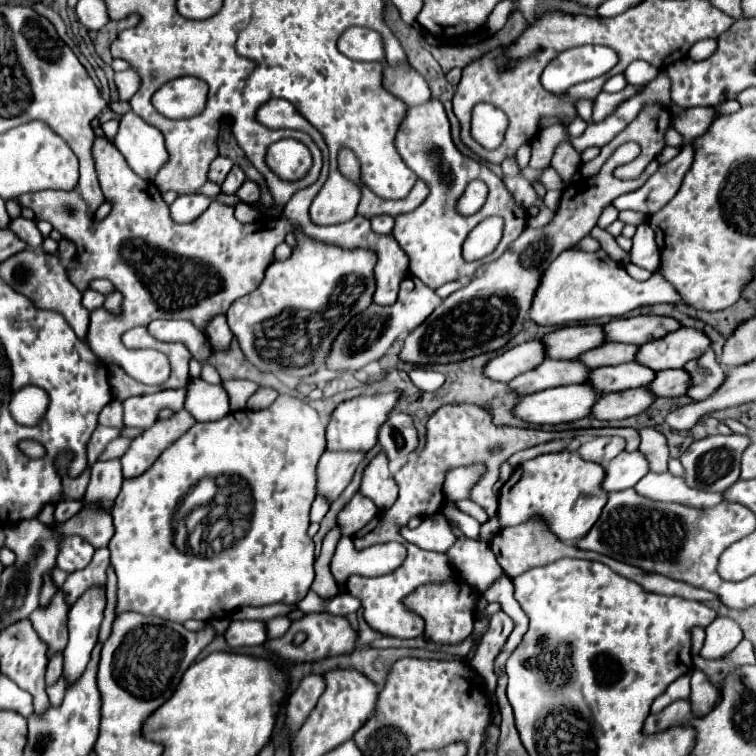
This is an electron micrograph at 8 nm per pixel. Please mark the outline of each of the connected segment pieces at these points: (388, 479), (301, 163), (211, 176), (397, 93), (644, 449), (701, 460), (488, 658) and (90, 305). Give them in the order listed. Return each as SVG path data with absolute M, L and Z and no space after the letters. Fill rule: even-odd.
M380 451L364 471L360 493L370 497L378 509L390 509L398 497L398 485L388 471L388 459Z
M280 139L266 151L266 165L284 181L302 179L312 167L312 155L296 139Z
M216 157L216 159L210 163L210 169L208 169L208 181L222 185L222 181L226 179L228 171L232 169L232 165L234 165L234 163L232 163L230 159L224 159L224 157Z
M382 63L382 67L384 67L384 89L390 91L394 97L402 99L406 105L420 105L432 97L426 79L408 63L400 65Z
M640 429L640 447L638 451L648 459L650 471L654 473L666 473L668 471L668 445L666 445L666 437L652 429Z
M730 433L730 435L710 435L704 437L700 441L694 441L680 457L684 469L686 469L686 485L694 487L694 489L702 489L702 491L724 491L734 483L734 469L736 463L740 461L742 453L746 451L746 447L752 443L752 439L748 435L738 435L738 433Z
M498 611L498 613L490 615L488 629L480 635L478 645L476 645L476 653L470 661L472 669L486 681L486 691L490 695L494 695L494 689L496 689L494 660L496 655L502 651L502 647L504 647L506 639L510 637L512 629L514 629L514 621L504 611Z
M88 289L88 291L82 295L82 305L84 305L88 311L94 311L94 309L98 309L98 307L104 305L104 299L106 299L106 297L104 297L102 293Z

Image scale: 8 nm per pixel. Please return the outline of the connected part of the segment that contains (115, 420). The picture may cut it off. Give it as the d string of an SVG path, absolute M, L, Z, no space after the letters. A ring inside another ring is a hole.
M112 399L112 401L102 409L100 415L102 415L102 417L100 417L100 423L102 423L102 425L114 425L114 427L122 425L122 401Z

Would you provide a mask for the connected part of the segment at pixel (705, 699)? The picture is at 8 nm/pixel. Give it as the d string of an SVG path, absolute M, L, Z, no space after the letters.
M694 669L692 671L692 691L690 691L692 713L696 717L704 717L714 709L716 703L718 703L718 689L708 681L708 677L700 669Z

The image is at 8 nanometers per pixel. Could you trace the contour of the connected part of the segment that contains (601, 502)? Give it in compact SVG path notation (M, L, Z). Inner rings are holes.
M570 451L546 453L524 461L514 469L512 477L500 489L500 527L514 527L540 517L560 541L576 543L592 529L606 505L608 493L600 491L600 479L604 479L604 467L584 461L580 455Z

